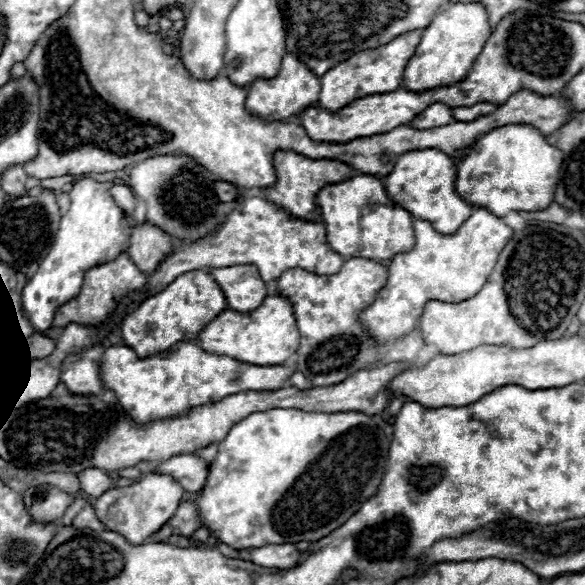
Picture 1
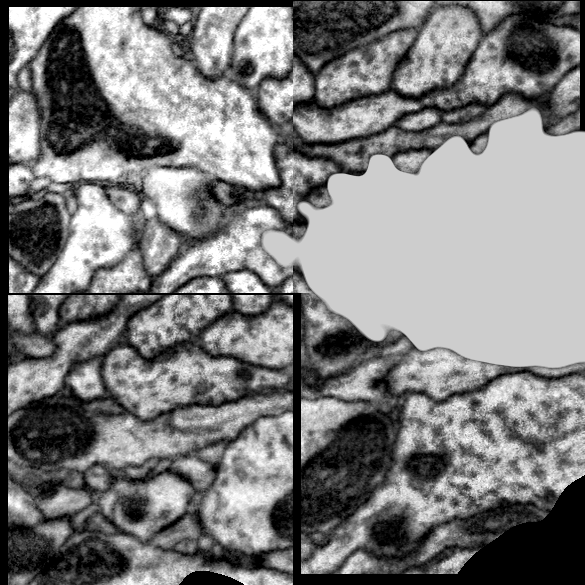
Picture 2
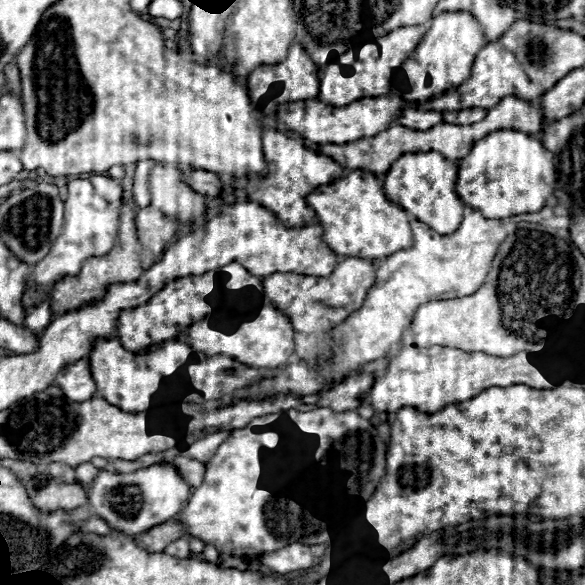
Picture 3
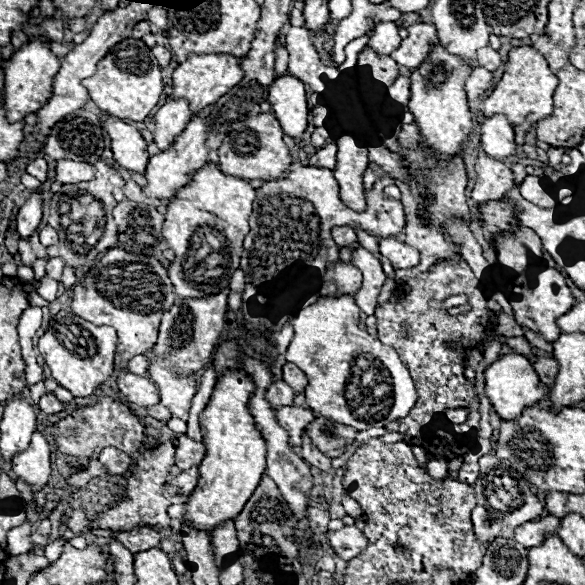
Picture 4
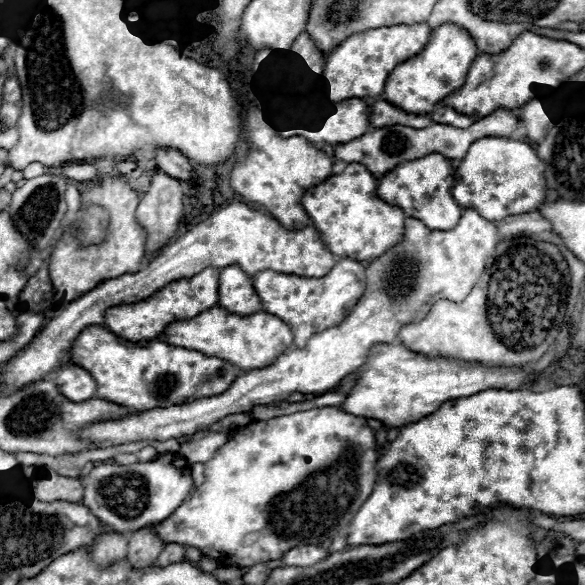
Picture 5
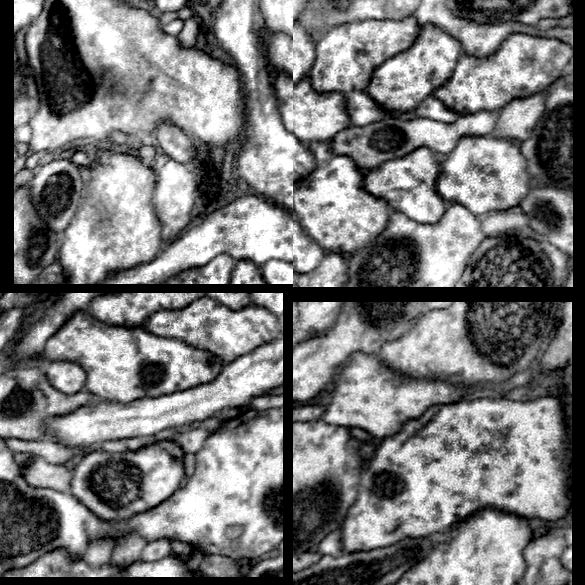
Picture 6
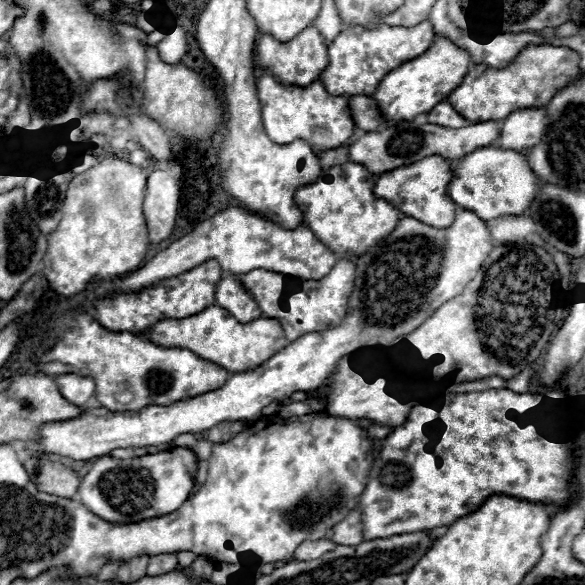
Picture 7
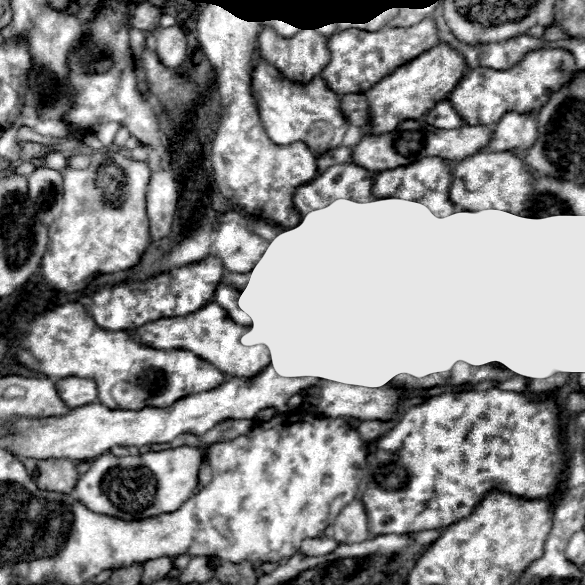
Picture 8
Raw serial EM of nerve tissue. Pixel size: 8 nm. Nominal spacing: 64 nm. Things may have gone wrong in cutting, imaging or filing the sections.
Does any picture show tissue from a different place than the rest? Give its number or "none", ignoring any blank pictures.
4

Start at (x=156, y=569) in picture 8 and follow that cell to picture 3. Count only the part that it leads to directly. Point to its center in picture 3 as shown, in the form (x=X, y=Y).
(x=179, y=548)

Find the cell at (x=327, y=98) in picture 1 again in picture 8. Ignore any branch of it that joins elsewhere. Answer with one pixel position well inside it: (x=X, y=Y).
(x=359, y=59)

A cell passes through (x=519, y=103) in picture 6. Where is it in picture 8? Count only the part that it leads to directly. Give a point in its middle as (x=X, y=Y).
(x=516, y=132)

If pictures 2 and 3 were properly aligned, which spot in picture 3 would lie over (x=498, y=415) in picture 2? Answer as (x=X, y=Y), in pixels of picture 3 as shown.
(x=490, y=426)

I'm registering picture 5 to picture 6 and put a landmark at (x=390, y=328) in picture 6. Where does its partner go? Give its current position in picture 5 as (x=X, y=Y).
(x=403, y=319)

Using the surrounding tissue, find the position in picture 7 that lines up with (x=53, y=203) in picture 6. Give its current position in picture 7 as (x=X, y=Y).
(x=39, y=212)

